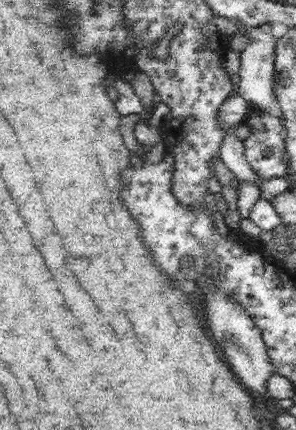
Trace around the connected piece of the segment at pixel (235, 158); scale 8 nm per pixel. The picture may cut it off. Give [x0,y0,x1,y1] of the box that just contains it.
[216,131,260,184]

